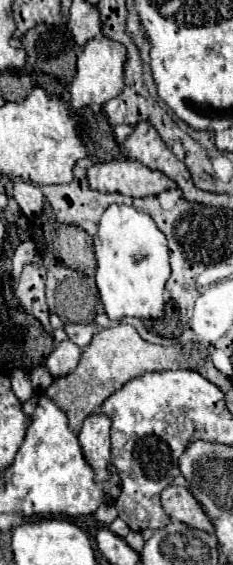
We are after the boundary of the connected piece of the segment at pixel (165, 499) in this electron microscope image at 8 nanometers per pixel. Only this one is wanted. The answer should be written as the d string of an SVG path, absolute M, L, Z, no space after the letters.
M168 485L162 495L162 507L164 511L170 515L170 519L174 521L182 521L190 527L202 529L212 533L214 525L210 523L210 517L206 515L206 511L202 511L202 505L198 503L198 499L194 499L194 495L190 495L188 487L176 487L176 485Z

